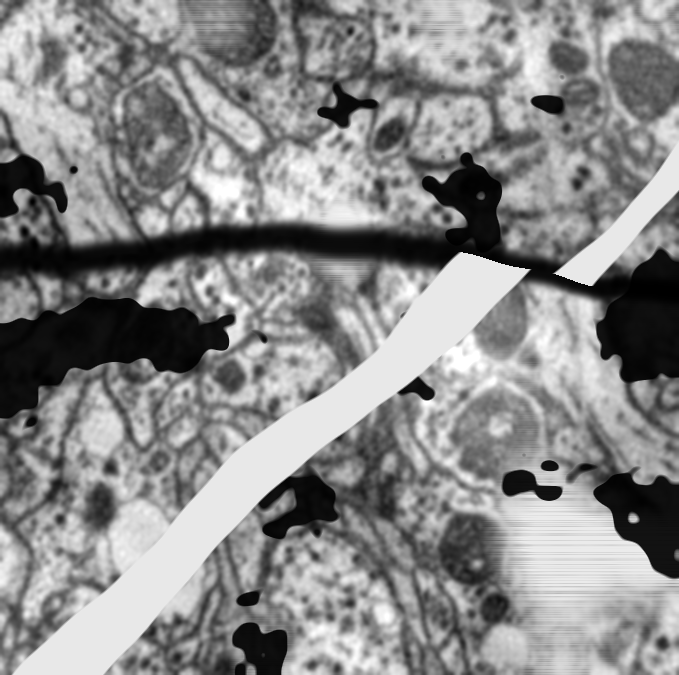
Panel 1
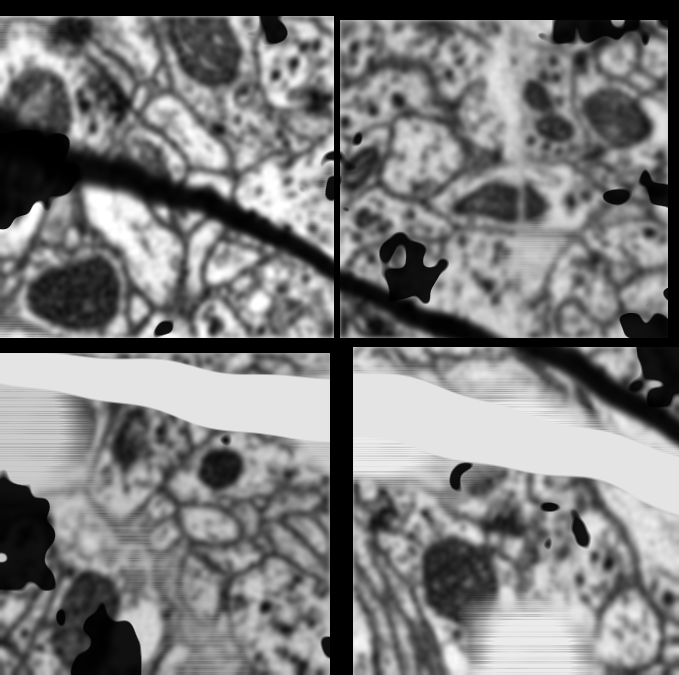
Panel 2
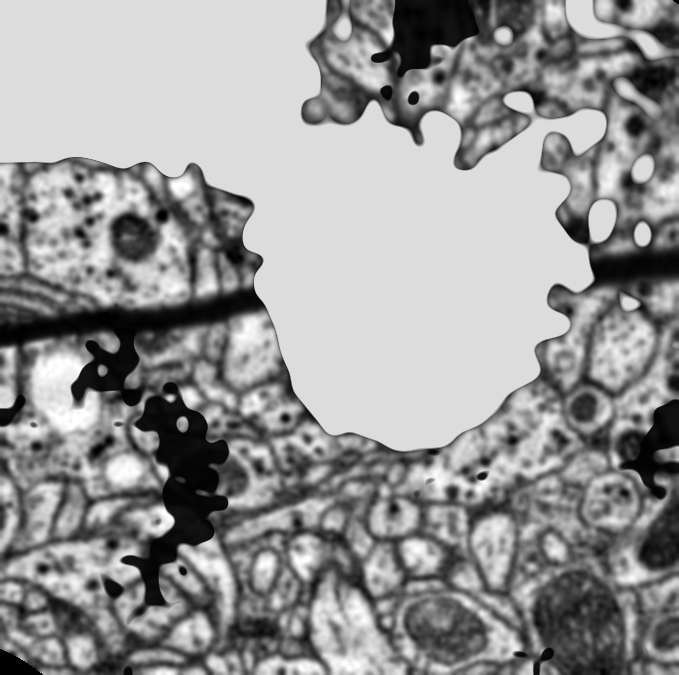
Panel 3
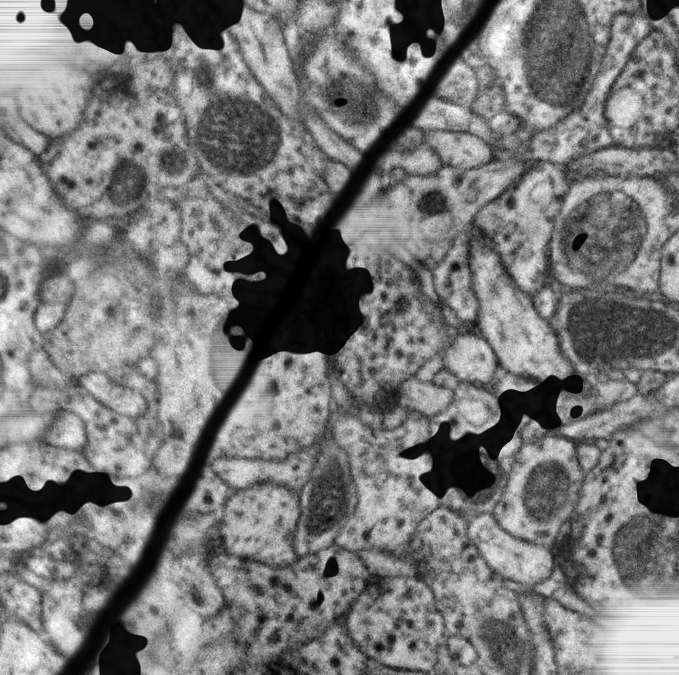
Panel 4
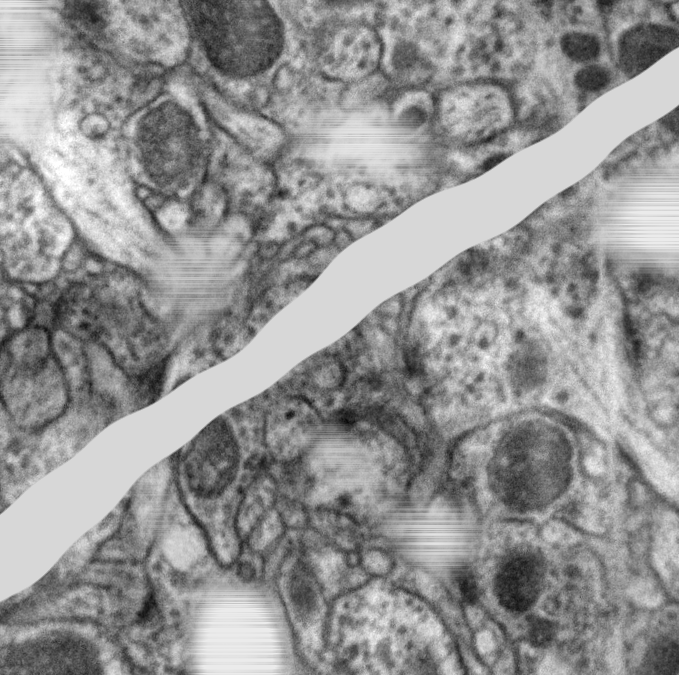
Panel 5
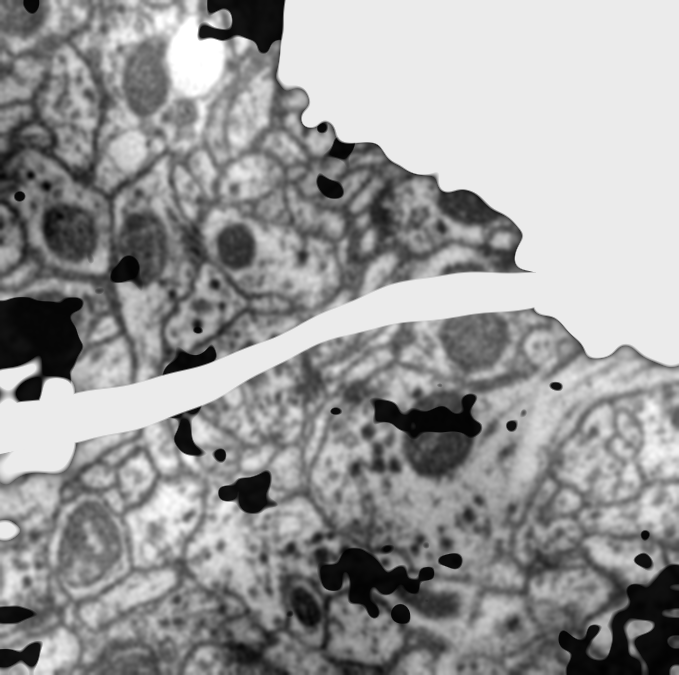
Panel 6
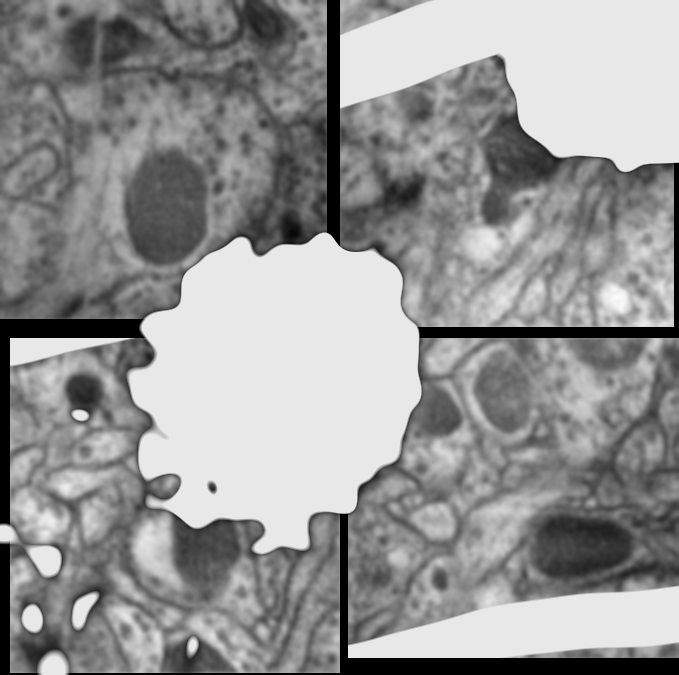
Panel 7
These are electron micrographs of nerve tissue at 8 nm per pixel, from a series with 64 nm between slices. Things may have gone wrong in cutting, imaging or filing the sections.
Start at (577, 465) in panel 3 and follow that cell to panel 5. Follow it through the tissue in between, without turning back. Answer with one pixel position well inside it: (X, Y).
(358, 94)

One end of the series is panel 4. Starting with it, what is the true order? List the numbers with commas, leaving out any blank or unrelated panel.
4, 7, 2, 6, 1, 5, 3

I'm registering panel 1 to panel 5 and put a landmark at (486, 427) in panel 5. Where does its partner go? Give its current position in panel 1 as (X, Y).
(447, 384)

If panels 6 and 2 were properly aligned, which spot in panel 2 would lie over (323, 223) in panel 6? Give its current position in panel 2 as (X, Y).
(299, 505)

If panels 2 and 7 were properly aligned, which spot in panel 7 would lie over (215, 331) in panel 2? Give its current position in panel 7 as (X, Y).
(441, 585)

